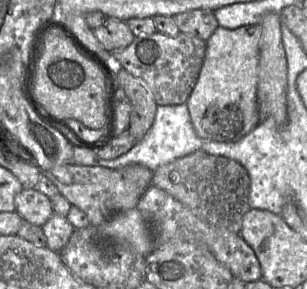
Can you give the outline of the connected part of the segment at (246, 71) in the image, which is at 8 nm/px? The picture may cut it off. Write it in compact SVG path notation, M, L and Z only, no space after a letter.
M260 24L237 29L219 26L206 41L206 55L198 81L186 104L197 135L216 142L236 142L261 121L258 101Z

